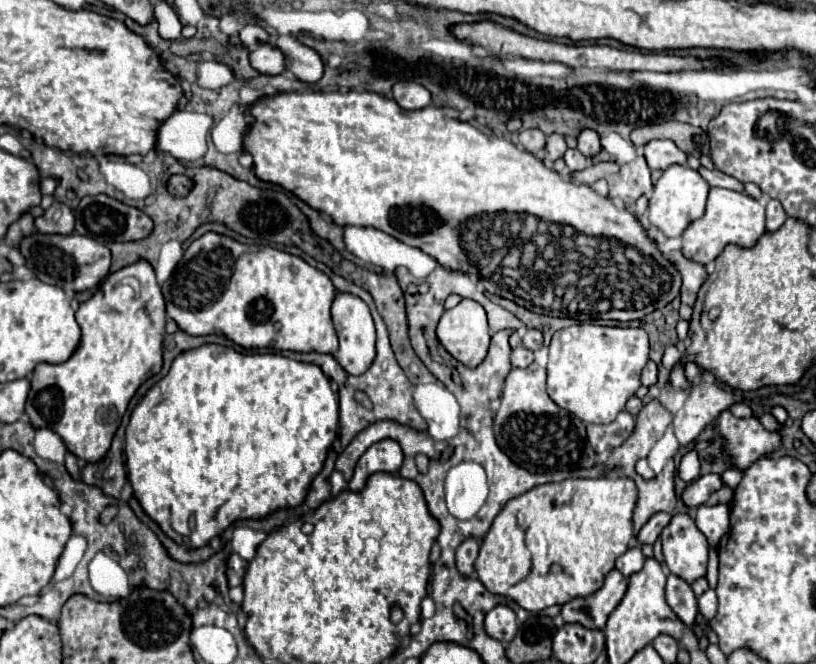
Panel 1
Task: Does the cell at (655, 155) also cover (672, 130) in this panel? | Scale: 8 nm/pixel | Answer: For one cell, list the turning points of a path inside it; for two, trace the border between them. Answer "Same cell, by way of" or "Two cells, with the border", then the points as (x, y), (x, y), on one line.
Two cells, with the border (642, 148), (650, 140), (668, 139), (672, 140), (680, 150), (686, 153)

